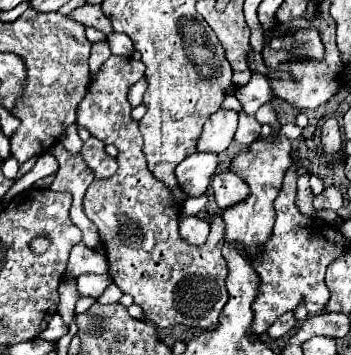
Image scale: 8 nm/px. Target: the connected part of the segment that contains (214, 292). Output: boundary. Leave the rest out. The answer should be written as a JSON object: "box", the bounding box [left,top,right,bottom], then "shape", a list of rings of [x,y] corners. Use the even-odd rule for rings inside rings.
{"box":[77,57,229,329],"shape":[[[109,57],[101,69],[93,75],[87,93],[83,101],[77,107],[77,125],[83,125],[89,129],[93,137],[111,143],[117,147],[117,173],[109,179],[93,181],[85,193],[85,215],[97,225],[101,241],[107,245],[107,261],[109,261],[109,275],[113,283],[133,297],[133,303],[137,303],[143,313],[145,321],[151,321],[157,327],[171,327],[171,325],[187,325],[197,329],[215,329],[221,309],[225,307],[229,295],[225,289],[225,277],[227,277],[227,263],[221,255],[221,247],[225,243],[225,223],[219,213],[209,217],[211,233],[205,241],[205,245],[189,245],[185,243],[175,229],[177,219],[177,203],[173,203],[173,195],[169,193],[169,187],[163,187],[161,181],[157,181],[151,171],[147,169],[145,155],[143,155],[143,139],[139,131],[139,123],[131,117],[131,105],[127,101],[129,87],[143,77],[145,65],[141,61],[135,61],[133,57]]]}

